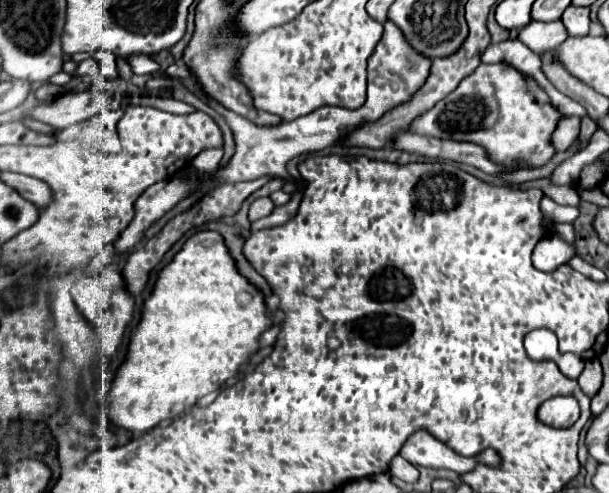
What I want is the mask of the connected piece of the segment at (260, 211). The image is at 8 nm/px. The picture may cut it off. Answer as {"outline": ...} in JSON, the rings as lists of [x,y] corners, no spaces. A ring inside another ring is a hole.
{"outline":[[[261,197],[256,199],[250,205],[248,211],[248,218],[251,222],[256,221],[260,218],[268,216],[269,213],[275,208],[275,205],[270,199],[269,205],[269,197]]]}

